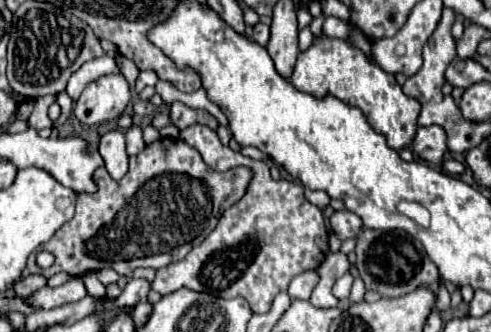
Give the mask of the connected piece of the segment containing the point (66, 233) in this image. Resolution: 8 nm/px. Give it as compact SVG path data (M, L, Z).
M159 139L145 147L143 153L129 157L129 171L123 179L115 181L105 167L99 167L93 173L93 181L97 183L97 191L93 195L77 195L77 211L71 221L67 221L55 235L49 239L49 243L43 243L39 247L45 251L51 251L55 255L55 263L49 269L41 269L35 263L37 251L29 255L27 267L21 277L27 277L31 273L51 277L53 273L65 271L69 275L83 275L87 271L97 271L103 267L113 267L119 275L131 277L137 267L153 267L161 269L173 261L183 259L195 245L203 243L203 239L215 229L219 217L223 215L225 207L231 207L237 203L253 177L253 171L249 167L237 167L225 173L219 173L211 169L201 153L187 145L183 139Z

